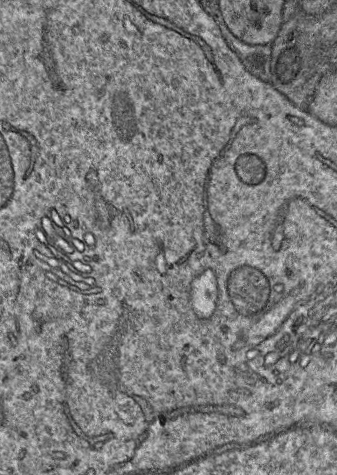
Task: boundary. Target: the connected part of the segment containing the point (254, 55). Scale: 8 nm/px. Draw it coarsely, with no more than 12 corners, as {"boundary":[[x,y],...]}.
{"boundary":[[217,25],[246,70],[270,82],[271,46],[246,44]]}

